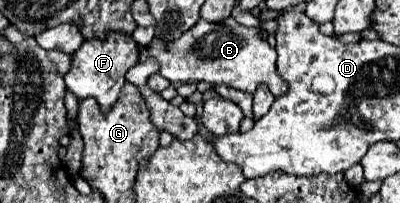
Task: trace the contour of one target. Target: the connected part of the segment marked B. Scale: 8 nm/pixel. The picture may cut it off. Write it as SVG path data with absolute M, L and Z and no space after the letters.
M233 17L223 23L209 23L199 19L195 27L191 27L171 43L165 43L163 39L155 37L151 41L151 47L137 45L137 49L139 63L143 59L155 59L159 63L159 73L171 83L207 81L213 85L227 85L249 93L253 93L259 83L265 83L275 97L287 91L285 81L275 71L275 49L267 41L259 39L257 29L239 25Z

